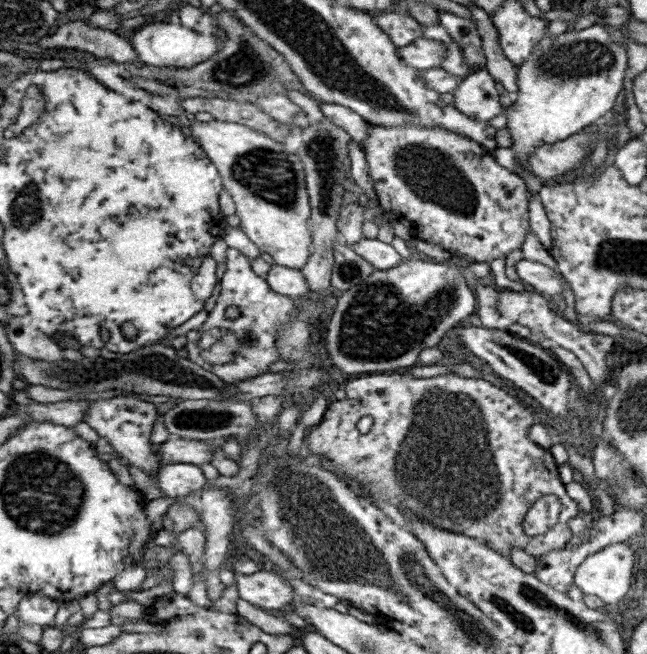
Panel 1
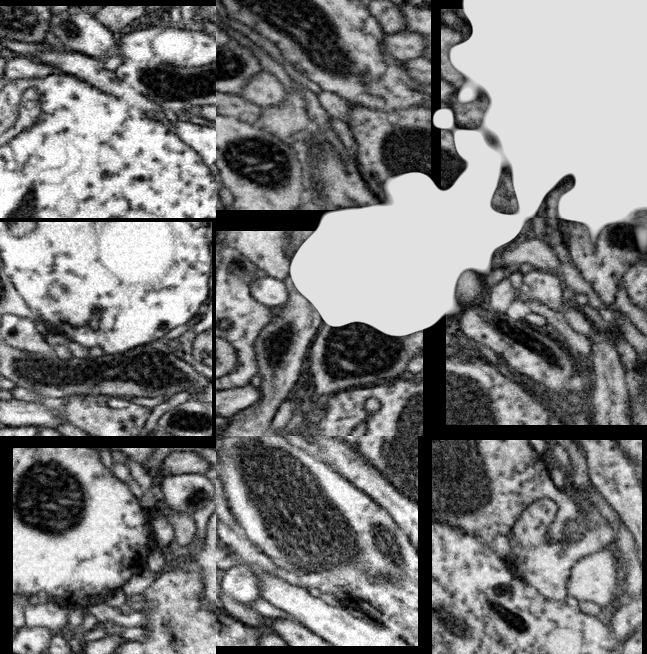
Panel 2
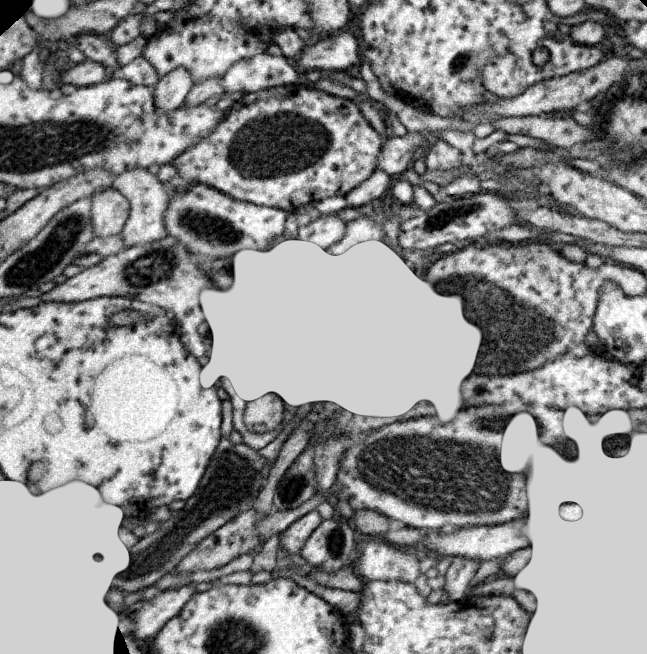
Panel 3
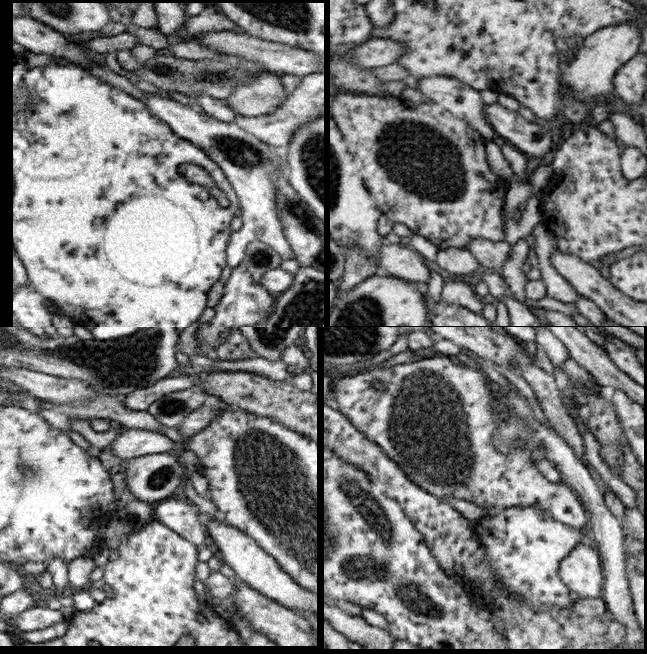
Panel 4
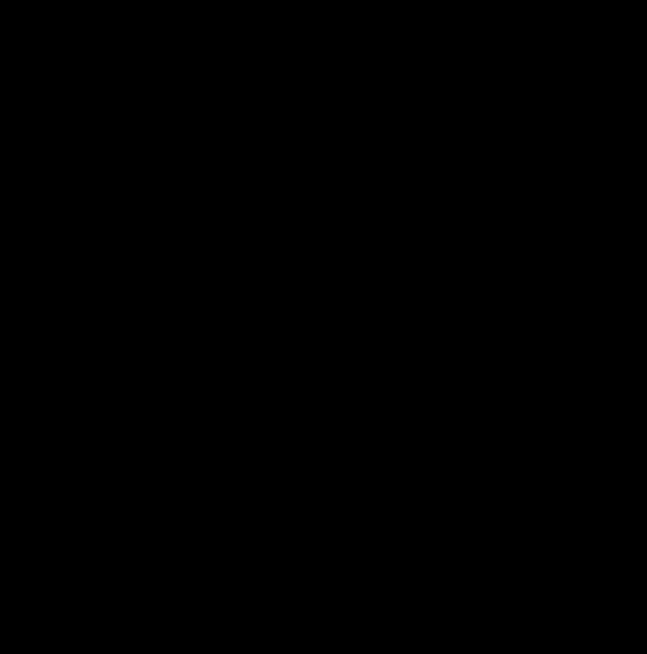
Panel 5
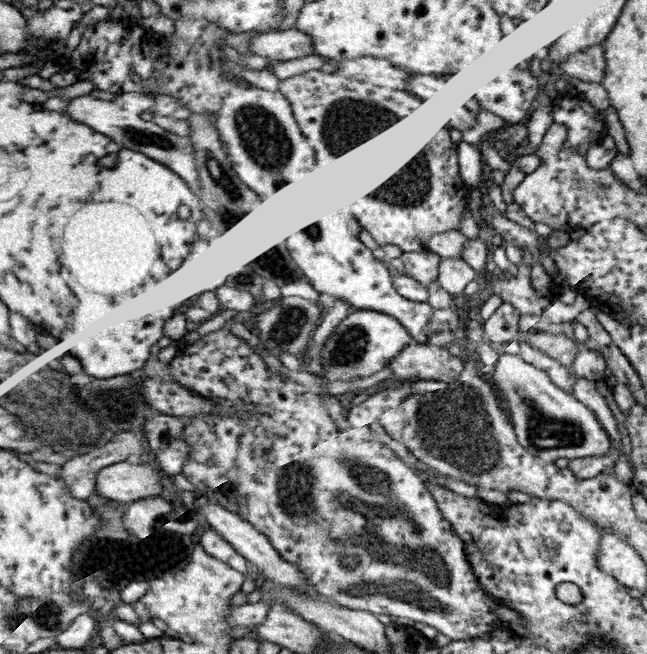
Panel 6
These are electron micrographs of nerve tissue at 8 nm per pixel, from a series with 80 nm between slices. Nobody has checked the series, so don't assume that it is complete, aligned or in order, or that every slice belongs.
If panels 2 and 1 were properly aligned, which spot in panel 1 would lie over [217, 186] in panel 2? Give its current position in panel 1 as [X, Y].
[218, 194]

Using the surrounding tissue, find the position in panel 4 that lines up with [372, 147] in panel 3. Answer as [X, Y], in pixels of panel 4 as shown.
[493, 236]

